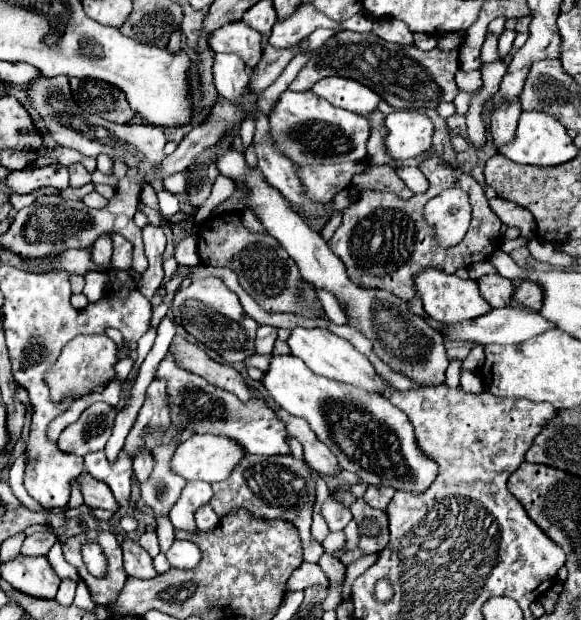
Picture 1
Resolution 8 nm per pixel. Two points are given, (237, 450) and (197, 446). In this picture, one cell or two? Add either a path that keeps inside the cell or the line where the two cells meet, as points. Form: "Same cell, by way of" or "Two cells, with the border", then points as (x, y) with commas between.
Same cell, by way of (216, 447)

